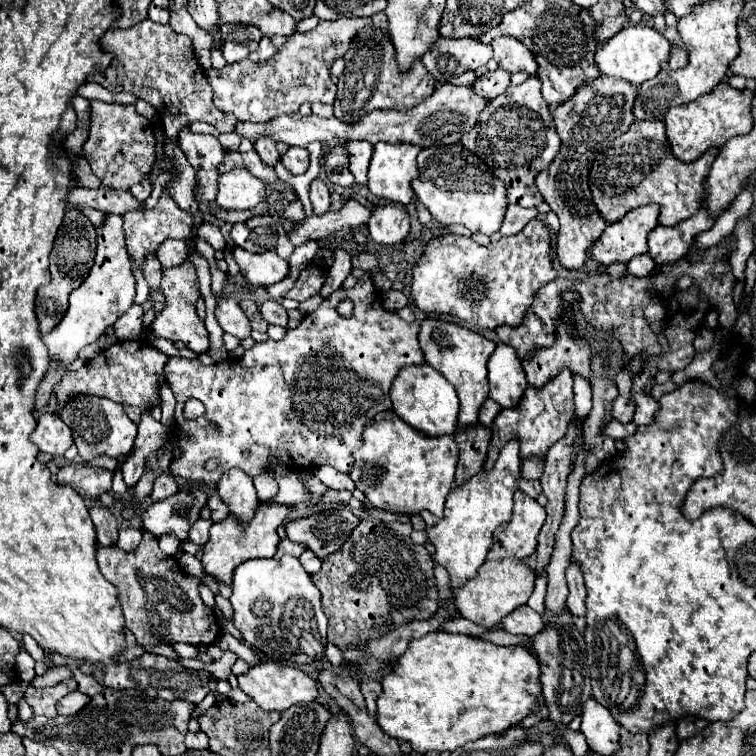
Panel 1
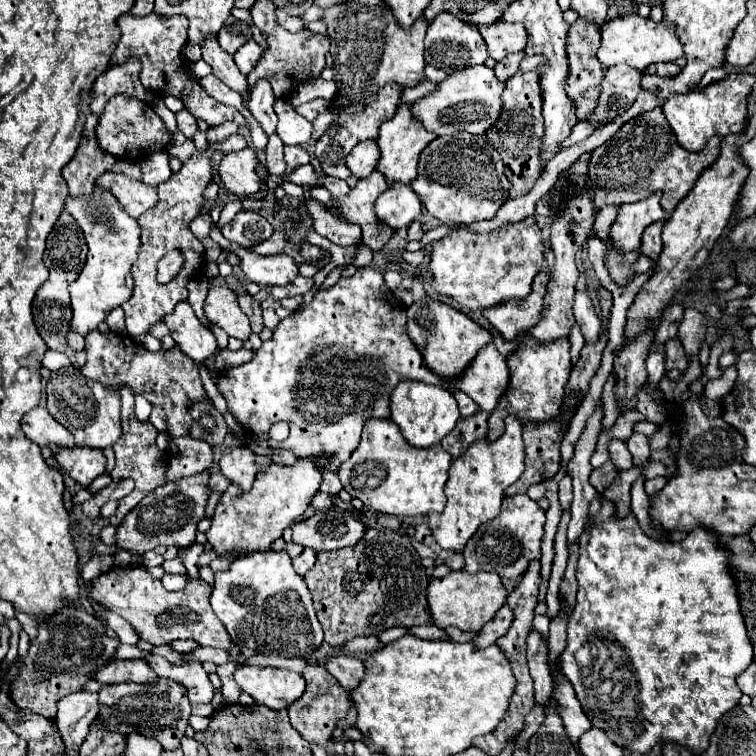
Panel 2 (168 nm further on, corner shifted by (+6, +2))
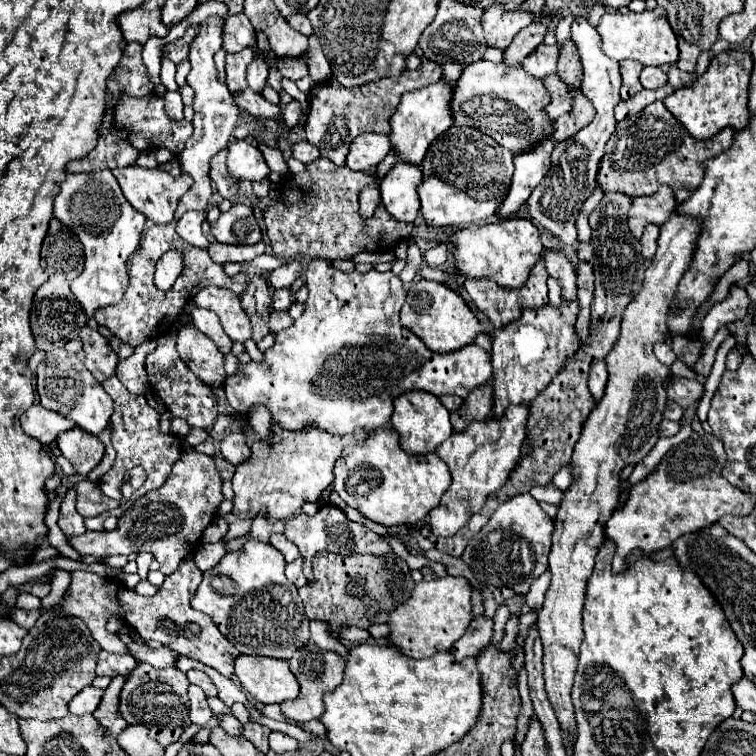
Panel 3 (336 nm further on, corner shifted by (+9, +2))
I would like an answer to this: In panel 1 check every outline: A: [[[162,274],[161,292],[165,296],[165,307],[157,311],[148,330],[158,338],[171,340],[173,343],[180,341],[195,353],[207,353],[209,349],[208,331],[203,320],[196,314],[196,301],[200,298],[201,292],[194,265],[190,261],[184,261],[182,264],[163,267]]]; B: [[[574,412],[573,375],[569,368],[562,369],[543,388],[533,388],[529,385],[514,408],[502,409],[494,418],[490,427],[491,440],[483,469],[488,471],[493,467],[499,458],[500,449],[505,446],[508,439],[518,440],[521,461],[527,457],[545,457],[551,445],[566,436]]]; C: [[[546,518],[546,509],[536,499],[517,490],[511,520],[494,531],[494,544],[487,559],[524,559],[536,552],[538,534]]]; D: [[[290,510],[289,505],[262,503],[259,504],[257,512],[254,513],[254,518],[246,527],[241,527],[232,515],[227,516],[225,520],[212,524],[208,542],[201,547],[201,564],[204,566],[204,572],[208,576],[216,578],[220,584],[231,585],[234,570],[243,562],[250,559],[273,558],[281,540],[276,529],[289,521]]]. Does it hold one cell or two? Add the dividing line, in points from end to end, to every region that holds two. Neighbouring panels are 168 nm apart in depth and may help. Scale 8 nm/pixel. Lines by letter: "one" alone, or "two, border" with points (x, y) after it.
A: one
B: one
C: one
D: one

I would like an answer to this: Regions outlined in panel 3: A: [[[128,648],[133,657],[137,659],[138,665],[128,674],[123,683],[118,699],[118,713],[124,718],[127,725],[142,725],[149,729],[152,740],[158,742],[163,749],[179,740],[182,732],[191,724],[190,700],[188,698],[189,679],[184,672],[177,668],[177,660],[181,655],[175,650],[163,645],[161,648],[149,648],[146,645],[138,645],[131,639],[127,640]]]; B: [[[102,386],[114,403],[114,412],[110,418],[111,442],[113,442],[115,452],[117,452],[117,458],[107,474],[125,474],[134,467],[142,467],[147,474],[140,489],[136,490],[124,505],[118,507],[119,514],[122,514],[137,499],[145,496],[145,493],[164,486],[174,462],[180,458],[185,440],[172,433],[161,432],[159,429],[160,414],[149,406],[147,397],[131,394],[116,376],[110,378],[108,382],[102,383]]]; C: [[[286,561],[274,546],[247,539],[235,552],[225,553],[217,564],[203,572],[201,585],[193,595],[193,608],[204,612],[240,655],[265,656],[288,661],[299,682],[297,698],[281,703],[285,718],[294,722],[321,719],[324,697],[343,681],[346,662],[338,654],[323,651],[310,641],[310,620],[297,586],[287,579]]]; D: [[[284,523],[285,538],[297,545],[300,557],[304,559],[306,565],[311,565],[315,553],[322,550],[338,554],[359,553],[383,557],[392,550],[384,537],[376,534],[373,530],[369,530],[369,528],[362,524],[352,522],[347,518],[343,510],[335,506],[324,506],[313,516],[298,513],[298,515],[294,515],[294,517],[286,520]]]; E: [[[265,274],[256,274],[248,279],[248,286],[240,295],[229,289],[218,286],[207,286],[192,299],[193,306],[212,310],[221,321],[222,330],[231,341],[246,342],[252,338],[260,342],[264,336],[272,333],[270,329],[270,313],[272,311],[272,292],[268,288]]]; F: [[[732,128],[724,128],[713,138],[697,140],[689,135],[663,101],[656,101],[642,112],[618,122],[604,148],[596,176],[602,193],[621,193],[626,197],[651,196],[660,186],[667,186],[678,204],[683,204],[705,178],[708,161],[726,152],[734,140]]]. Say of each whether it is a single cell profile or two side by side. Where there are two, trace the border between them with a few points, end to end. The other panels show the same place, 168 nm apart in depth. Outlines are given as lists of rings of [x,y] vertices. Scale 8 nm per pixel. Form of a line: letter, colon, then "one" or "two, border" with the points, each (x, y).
A: two, border (138, 663), (148, 662), (157, 668), (176, 667)
B: one
C: two, border (310, 641), (298, 650), (287, 660)
D: one
E: two, border (240, 295), (239, 303), (249, 319), (252, 337)
F: one

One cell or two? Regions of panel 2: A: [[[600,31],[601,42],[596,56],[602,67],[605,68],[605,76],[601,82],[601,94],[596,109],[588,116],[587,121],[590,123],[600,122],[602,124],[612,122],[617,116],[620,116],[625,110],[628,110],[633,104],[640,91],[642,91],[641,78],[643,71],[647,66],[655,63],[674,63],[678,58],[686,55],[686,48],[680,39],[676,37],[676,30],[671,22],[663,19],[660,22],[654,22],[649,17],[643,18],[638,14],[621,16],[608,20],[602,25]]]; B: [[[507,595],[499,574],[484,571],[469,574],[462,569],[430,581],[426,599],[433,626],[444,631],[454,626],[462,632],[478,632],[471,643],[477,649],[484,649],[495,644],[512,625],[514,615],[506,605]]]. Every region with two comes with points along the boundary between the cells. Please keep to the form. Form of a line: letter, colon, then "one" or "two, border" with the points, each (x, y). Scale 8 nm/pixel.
A: two, border (605, 69), (615, 64), (627, 64), (642, 72)
B: two, border (505, 605), (491, 618), (477, 631)

